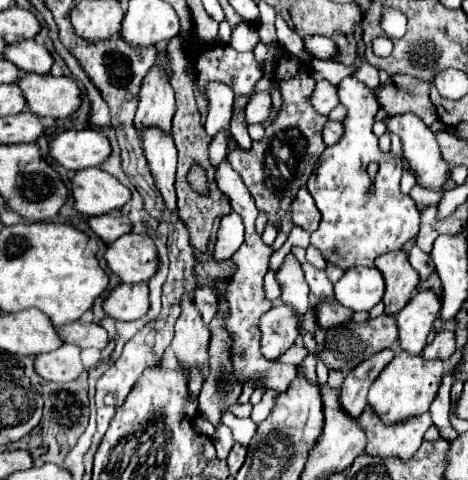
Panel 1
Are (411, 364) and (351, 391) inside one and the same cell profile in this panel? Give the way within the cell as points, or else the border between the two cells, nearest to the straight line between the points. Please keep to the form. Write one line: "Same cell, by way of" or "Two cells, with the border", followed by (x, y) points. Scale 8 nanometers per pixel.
Two cells, with the border (367, 406), (367, 396), (370, 387), (378, 378), (378, 375), (380, 375), (382, 369), (389, 365), (390, 361), (395, 357), (394, 351)

